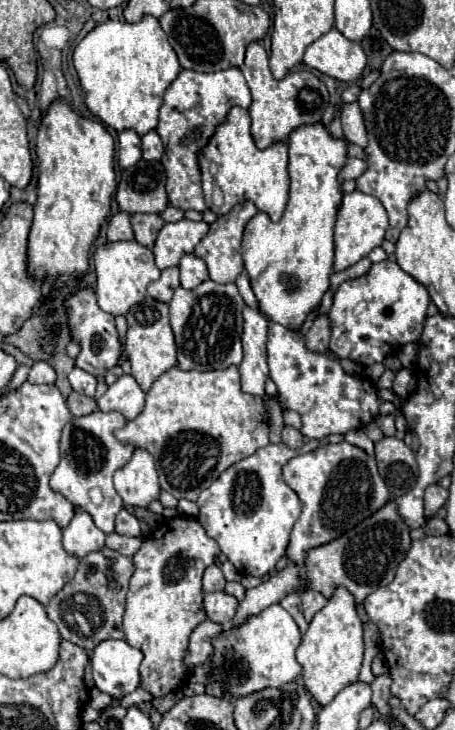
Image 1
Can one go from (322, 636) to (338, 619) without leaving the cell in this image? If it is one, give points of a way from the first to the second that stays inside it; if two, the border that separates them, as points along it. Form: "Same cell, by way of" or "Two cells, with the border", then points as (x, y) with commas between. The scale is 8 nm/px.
Same cell, by way of (336, 633)

